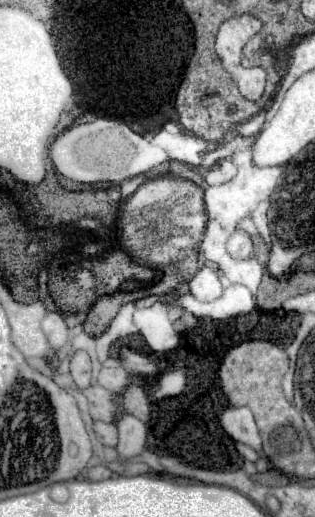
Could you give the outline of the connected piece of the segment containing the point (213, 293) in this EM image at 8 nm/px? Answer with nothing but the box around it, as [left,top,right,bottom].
[190,267,222,301]

